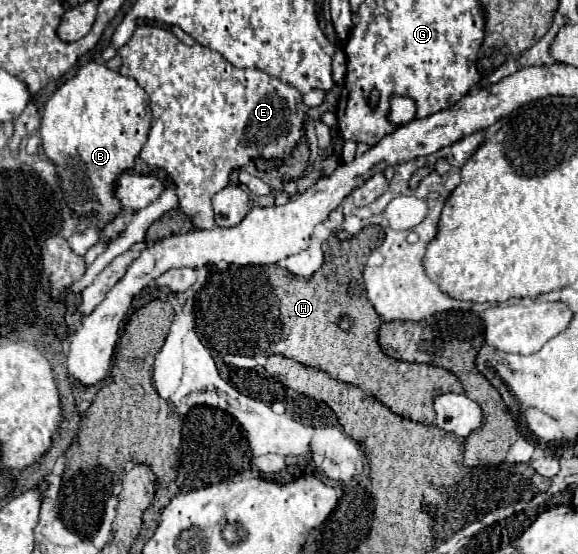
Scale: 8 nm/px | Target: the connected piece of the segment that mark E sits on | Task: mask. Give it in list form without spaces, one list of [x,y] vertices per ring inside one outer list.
[[[151,24],[139,26],[131,40],[117,52],[123,58],[119,72],[123,76],[135,78],[137,84],[149,94],[151,128],[139,158],[149,166],[163,168],[171,176],[175,194],[179,198],[179,210],[197,230],[209,230],[215,226],[211,200],[227,186],[231,170],[243,168],[257,158],[285,160],[285,156],[293,152],[293,144],[297,144],[297,140],[303,136],[303,118],[307,112],[303,96],[291,84],[281,82],[275,76],[261,72],[259,68],[235,68],[223,60],[219,52],[213,52],[201,44],[187,46],[179,42],[171,30]]]

